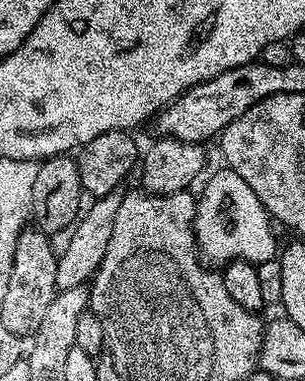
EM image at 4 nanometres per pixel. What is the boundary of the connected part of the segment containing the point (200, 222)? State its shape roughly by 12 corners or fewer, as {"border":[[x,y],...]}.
{"border":[[221,167],[198,193],[197,238],[221,262],[259,267],[278,253],[262,199]]}

